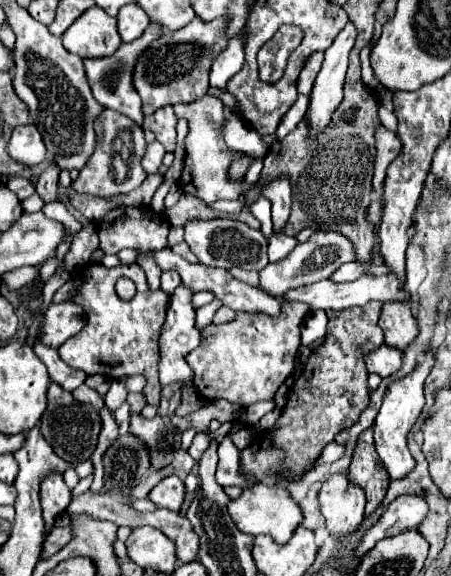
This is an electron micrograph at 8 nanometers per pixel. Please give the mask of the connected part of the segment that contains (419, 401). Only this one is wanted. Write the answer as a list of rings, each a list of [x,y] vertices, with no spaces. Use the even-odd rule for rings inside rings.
[[[428,351],[424,355],[424,359],[420,359],[418,367],[414,373],[410,373],[406,379],[396,381],[388,387],[388,393],[384,397],[384,403],[378,411],[376,423],[374,423],[374,443],[376,443],[376,453],[382,461],[382,465],[388,471],[390,479],[404,479],[414,467],[416,467],[416,459],[412,457],[410,449],[408,449],[408,433],[414,427],[414,423],[420,417],[420,411],[424,407],[424,379],[428,377],[430,369],[434,363],[434,353]]]

